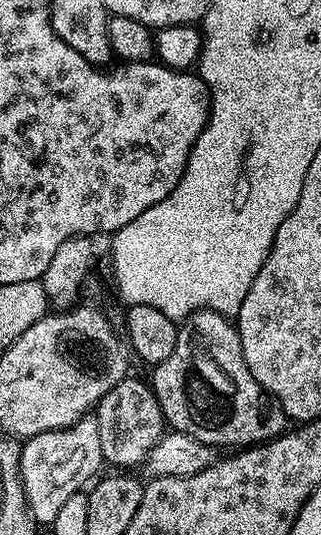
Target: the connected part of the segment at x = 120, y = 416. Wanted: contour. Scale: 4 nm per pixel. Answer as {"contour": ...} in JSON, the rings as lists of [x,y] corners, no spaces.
{"contour":[[[134,375],[124,377],[121,383],[117,383],[117,387],[113,387],[113,391],[105,394],[95,406],[93,416],[97,419],[97,431],[101,431],[104,462],[123,471],[134,470],[134,465],[135,468],[142,466],[149,451],[153,451],[165,432],[163,412],[155,393],[146,380],[138,381]]]}

